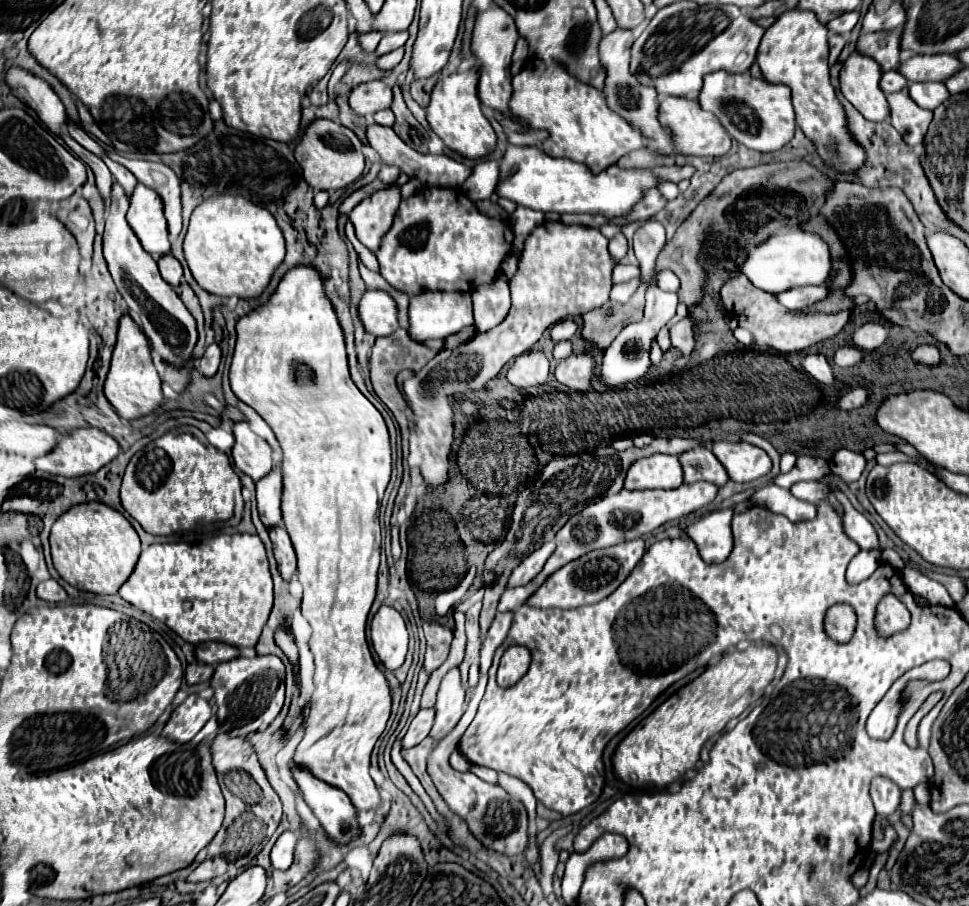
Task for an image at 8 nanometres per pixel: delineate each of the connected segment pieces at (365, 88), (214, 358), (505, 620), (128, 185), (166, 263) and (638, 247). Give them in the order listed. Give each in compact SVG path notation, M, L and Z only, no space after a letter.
M383 81L361 83L349 93L349 105L357 115L373 115L381 109L389 109L393 103L393 91Z
M213 343L213 345L207 347L205 355L201 357L201 373L207 375L207 377L215 375L219 363L221 363L221 347L217 343Z
M511 611L509 613L497 613L497 617L495 617L485 641L483 641L483 647L481 647L481 673L489 671L497 647L505 641L505 637L509 633L511 621L513 621L513 613Z
M103 157L103 161L105 161L105 165L109 167L109 171L113 173L113 177L117 179L117 183L125 189L125 193L131 197L131 191L135 189L135 185L137 185L137 179L135 179L135 175L129 171L129 169L125 169L123 165L119 165L119 163L115 163L115 161L111 161L109 157Z
M165 255L165 257L159 259L159 271L161 271L161 277L169 285L173 285L173 287L179 287L181 285L183 267L181 267L181 263L173 255Z
M645 221L633 235L633 251L641 265L641 277L649 281L655 271L655 259L665 247L665 229L659 221Z

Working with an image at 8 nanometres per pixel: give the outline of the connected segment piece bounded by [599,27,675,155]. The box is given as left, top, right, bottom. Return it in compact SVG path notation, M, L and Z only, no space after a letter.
M617 27L609 35L603 35L603 39L599 43L599 57L601 57L601 63L607 71L607 81L605 81L605 89L603 89L603 93L607 97L607 105L609 105L609 109L613 109L621 117L625 117L629 123L639 127L643 131L643 137L651 137L653 143L657 145L659 153L675 155L671 137L667 135L667 131L657 121L657 105L655 105L657 93L655 93L655 89L643 87L629 71L629 53L631 53L633 41L635 39L633 39L633 33L629 29Z

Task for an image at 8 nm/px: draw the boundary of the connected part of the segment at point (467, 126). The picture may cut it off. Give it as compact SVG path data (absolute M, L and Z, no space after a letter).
M459 73L459 75L449 75L441 79L433 93L431 93L431 103L427 107L427 121L431 131L443 141L443 145L455 153L459 153L465 159L479 161L487 157L497 143L495 131L487 117L481 111L481 103L475 97L477 91L477 73Z

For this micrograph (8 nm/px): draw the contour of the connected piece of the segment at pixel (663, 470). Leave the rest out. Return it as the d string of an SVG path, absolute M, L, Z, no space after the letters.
M655 453L635 461L625 477L625 489L675 489L683 483L683 471L673 455Z

